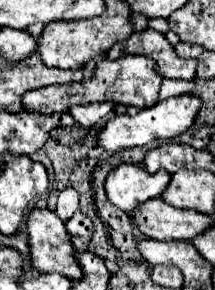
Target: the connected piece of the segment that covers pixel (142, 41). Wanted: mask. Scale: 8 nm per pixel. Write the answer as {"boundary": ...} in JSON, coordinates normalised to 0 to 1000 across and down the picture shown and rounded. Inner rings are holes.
{"boundary":[[[698,97],[660,110],[614,110],[595,138],[567,138],[540,159],[521,159],[502,179],[502,200],[549,207],[595,186],[660,186],[660,193],[707,200],[726,214],[744,262],[763,269],[893,276],[912,255],[912,228],[921,228],[912,207],[828,200],[800,152],[763,131],[763,117],[698,103]]]}

